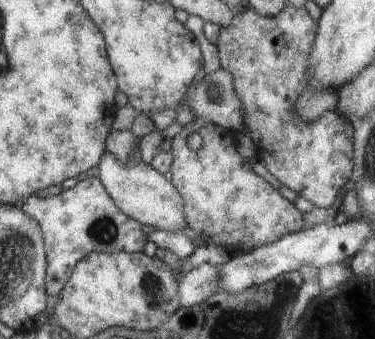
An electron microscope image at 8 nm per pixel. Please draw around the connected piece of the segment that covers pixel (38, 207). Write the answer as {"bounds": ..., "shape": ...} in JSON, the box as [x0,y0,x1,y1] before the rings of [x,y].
{"bounds":[20,177,149,298],"shape":[[[98,177],[75,180],[57,195],[49,198],[31,196],[20,205],[28,217],[40,224],[48,252],[46,287],[49,296],[55,298],[58,298],[68,284],[76,264],[91,252],[140,253],[144,244],[149,241],[149,236],[143,234],[143,225],[121,212]]]}

